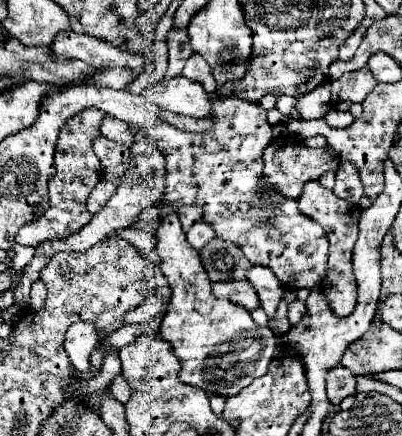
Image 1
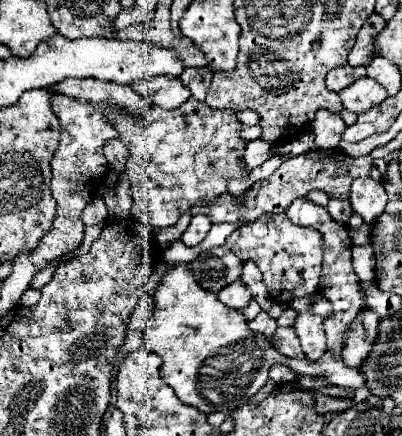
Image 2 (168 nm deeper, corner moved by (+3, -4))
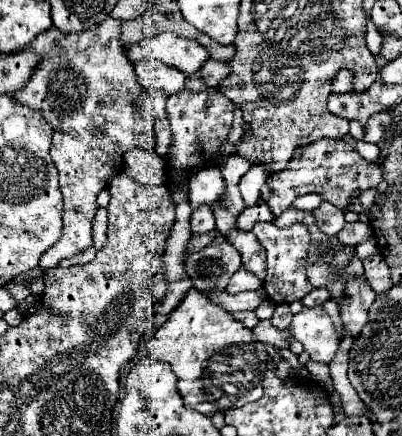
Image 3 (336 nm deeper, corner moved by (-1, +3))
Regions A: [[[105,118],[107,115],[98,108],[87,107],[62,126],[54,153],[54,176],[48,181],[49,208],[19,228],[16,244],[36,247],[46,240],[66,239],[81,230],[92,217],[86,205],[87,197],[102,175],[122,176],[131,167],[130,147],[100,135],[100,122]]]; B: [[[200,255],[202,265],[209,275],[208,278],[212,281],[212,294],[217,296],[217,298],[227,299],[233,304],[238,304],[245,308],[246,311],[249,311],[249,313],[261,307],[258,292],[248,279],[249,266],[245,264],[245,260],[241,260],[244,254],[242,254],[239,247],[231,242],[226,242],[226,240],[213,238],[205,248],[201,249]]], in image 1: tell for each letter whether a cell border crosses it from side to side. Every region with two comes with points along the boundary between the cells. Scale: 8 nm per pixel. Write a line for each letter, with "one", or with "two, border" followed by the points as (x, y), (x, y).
A: two, border (99, 135), (92, 140), (91, 149), (99, 160), (101, 171), (104, 174)
B: two, border (247, 279), (217, 280), (212, 282)

